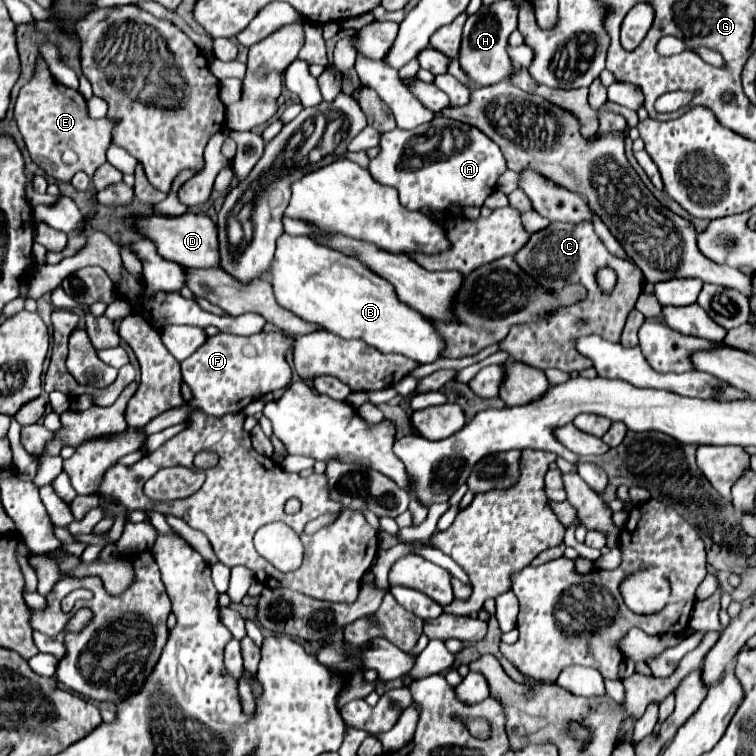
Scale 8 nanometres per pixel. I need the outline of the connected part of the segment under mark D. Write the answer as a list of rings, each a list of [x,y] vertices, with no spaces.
[[[151,214],[139,220],[139,230],[157,244],[157,252],[187,268],[219,268],[219,238],[217,226],[205,214],[181,214],[181,216],[161,216]]]

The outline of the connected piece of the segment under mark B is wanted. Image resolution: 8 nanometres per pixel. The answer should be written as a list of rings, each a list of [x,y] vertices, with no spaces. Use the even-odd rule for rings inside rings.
[[[283,234],[277,240],[271,284],[283,308],[341,338],[363,340],[383,354],[403,354],[419,364],[431,364],[443,358],[447,348],[435,324],[417,310],[411,310],[411,306],[403,306],[403,302],[395,298],[395,290],[391,290],[389,282],[371,274],[371,270],[355,262],[355,258],[327,250],[311,238]]]

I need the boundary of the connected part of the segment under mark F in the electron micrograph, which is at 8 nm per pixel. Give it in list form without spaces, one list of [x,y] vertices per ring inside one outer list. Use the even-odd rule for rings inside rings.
[[[259,332],[255,336],[231,336],[231,334],[217,334],[207,338],[207,342],[187,360],[181,362],[183,380],[191,388],[191,400],[185,406],[171,408],[157,418],[153,418],[143,430],[145,434],[155,434],[167,426],[187,422],[191,412],[201,410],[207,416],[221,418],[223,414],[237,414],[243,412],[247,404],[265,394],[287,388],[291,382],[291,366],[287,362],[287,352],[293,350],[293,342],[283,336],[281,332]]]

